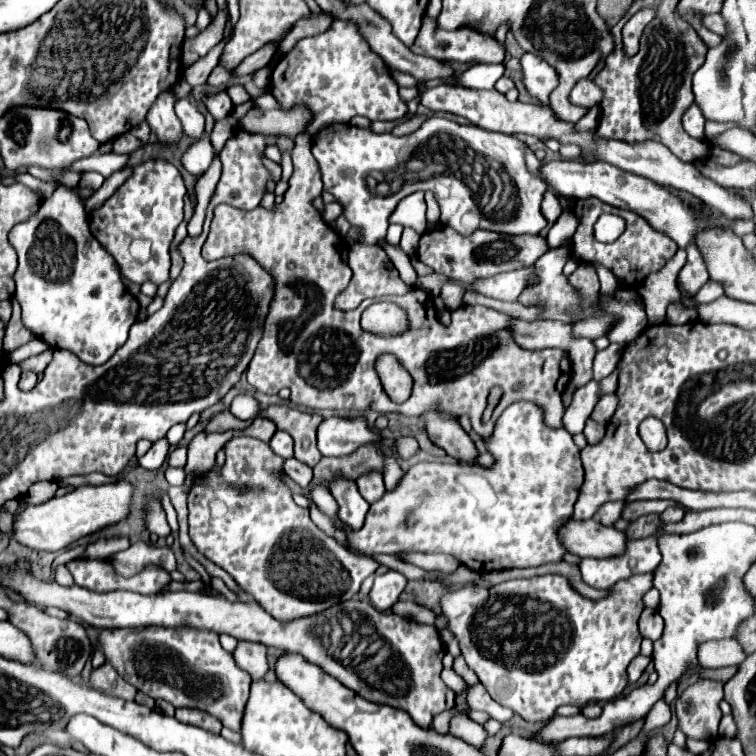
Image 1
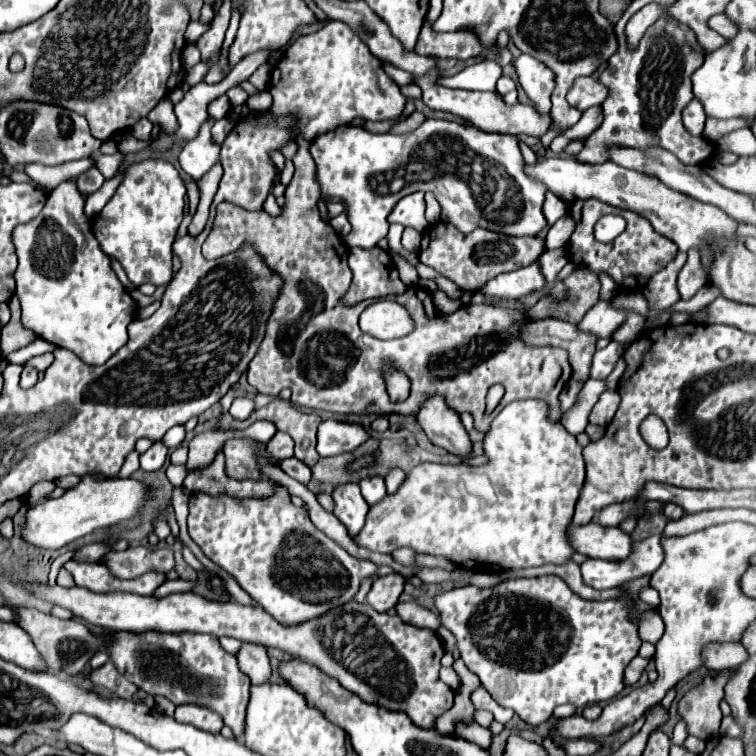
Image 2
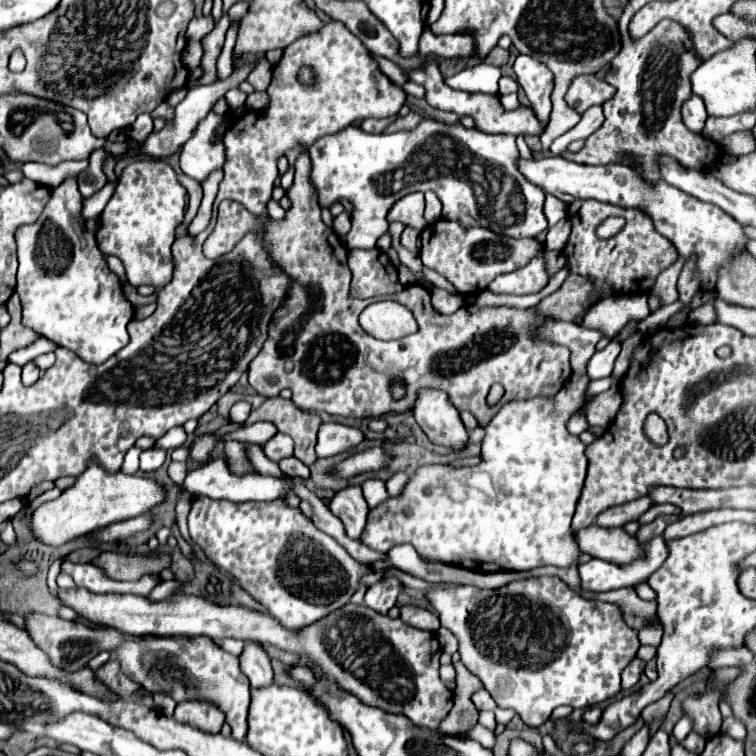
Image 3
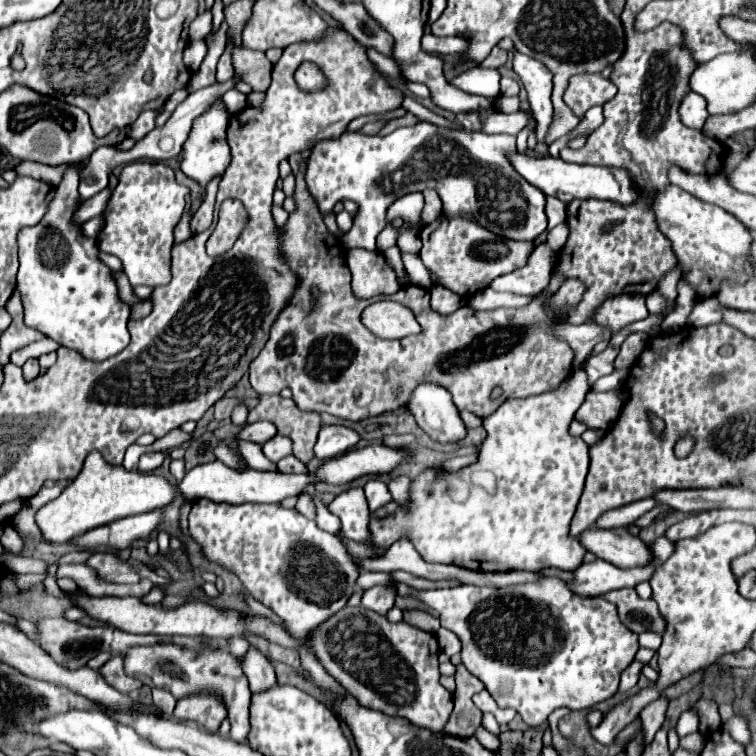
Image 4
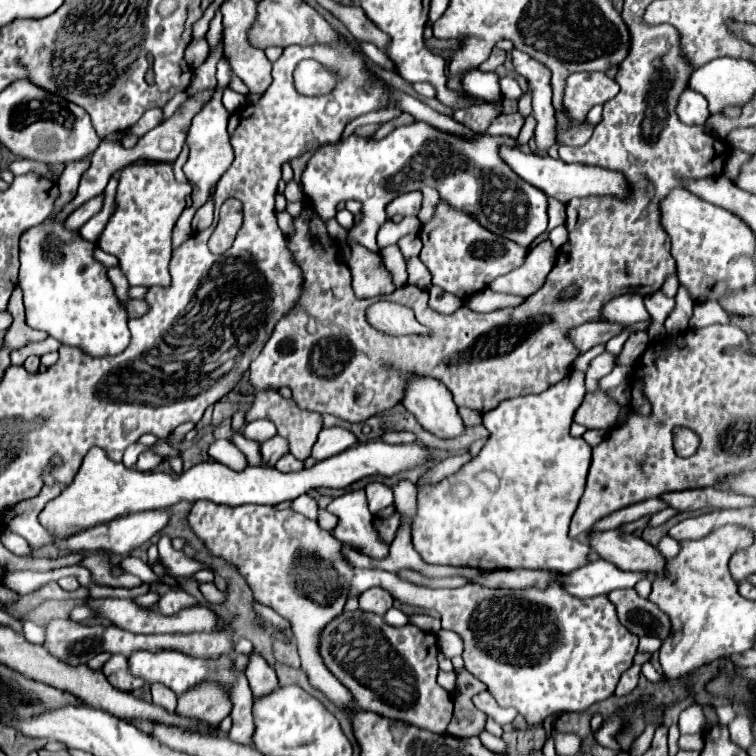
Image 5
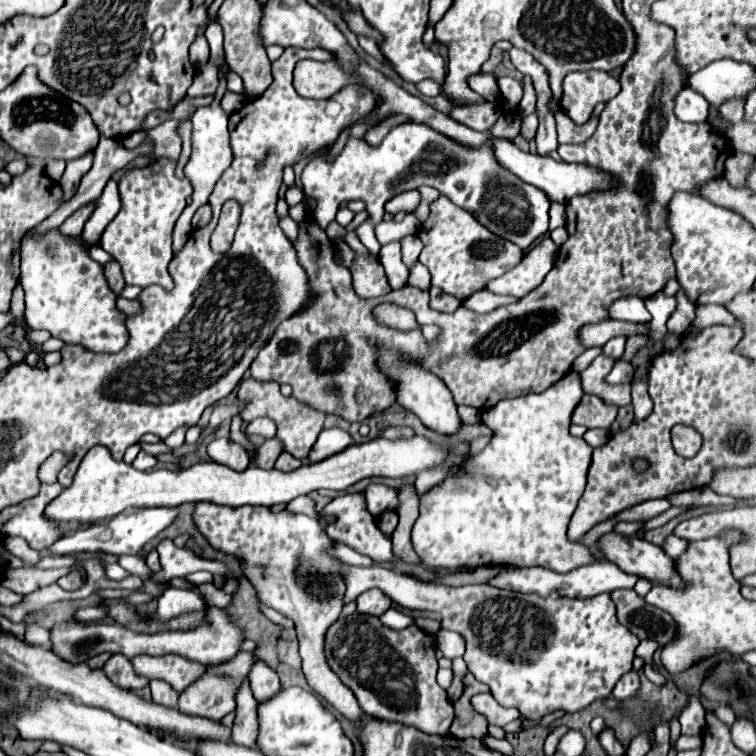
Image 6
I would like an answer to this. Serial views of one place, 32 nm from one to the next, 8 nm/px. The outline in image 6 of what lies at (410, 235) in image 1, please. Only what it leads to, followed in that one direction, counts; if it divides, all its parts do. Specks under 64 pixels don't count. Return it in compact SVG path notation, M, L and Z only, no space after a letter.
M404 236L400 240L400 246L402 246L402 260L406 266L412 266L422 250L422 242L418 236Z

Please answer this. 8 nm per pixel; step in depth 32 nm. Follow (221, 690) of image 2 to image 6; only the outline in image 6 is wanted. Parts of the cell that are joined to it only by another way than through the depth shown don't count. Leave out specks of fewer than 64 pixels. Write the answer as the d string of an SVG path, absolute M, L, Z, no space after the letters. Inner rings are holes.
M164 654L164 656L134 656L132 660L134 672L148 680L164 680L172 684L172 688L180 694L198 678L202 678L208 666L188 660L180 654ZM242 682L236 690L236 718L232 726L232 742L256 748L256 732L258 732L258 716L256 716L256 698L248 682Z

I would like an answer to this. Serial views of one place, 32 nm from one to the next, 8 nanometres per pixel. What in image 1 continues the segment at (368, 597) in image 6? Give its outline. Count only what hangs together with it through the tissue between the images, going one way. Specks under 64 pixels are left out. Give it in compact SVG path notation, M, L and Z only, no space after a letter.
M388 570L382 576L376 576L374 586L370 590L370 600L378 610L390 610L394 602L398 602L398 596L406 588L406 576L402 576L396 570Z

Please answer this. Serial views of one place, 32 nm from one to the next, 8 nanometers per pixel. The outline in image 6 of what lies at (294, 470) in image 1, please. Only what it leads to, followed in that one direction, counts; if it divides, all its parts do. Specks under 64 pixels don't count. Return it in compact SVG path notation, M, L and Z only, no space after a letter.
M284 452L278 460L276 460L276 468L278 470L282 470L282 472L292 472L292 470L296 470L296 468L300 468L302 466L302 462L300 460L296 460L292 454L288 454L288 452Z

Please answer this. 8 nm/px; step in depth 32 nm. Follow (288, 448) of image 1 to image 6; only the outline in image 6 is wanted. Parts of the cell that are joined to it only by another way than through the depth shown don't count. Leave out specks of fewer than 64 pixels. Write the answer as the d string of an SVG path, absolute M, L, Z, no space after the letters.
M270 438L270 440L266 440L262 446L258 446L258 450L256 450L256 466L260 466L260 468L274 468L274 462L278 460L278 456L284 452L284 446L282 446L282 442L278 440L278 438Z

